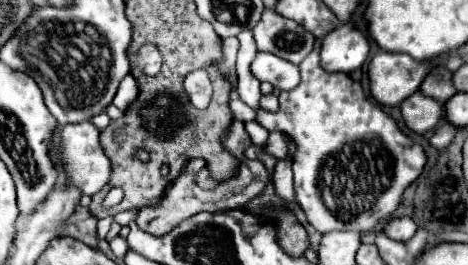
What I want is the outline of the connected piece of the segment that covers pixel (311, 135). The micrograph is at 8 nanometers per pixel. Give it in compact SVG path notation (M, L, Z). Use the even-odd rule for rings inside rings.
M242 31L238 41L238 95L258 111L256 121L260 125L268 131L286 133L296 141L298 151L292 163L294 189L308 223L320 233L334 229L372 231L380 219L396 211L406 187L420 177L426 165L422 145L404 135L396 119L366 97L360 81L354 81L348 73L328 73L322 69L320 39L316 39L314 51L299 65L300 85L290 93L282 93L280 111L262 111L258 105L262 97L260 81L250 71L258 55L252 31Z

